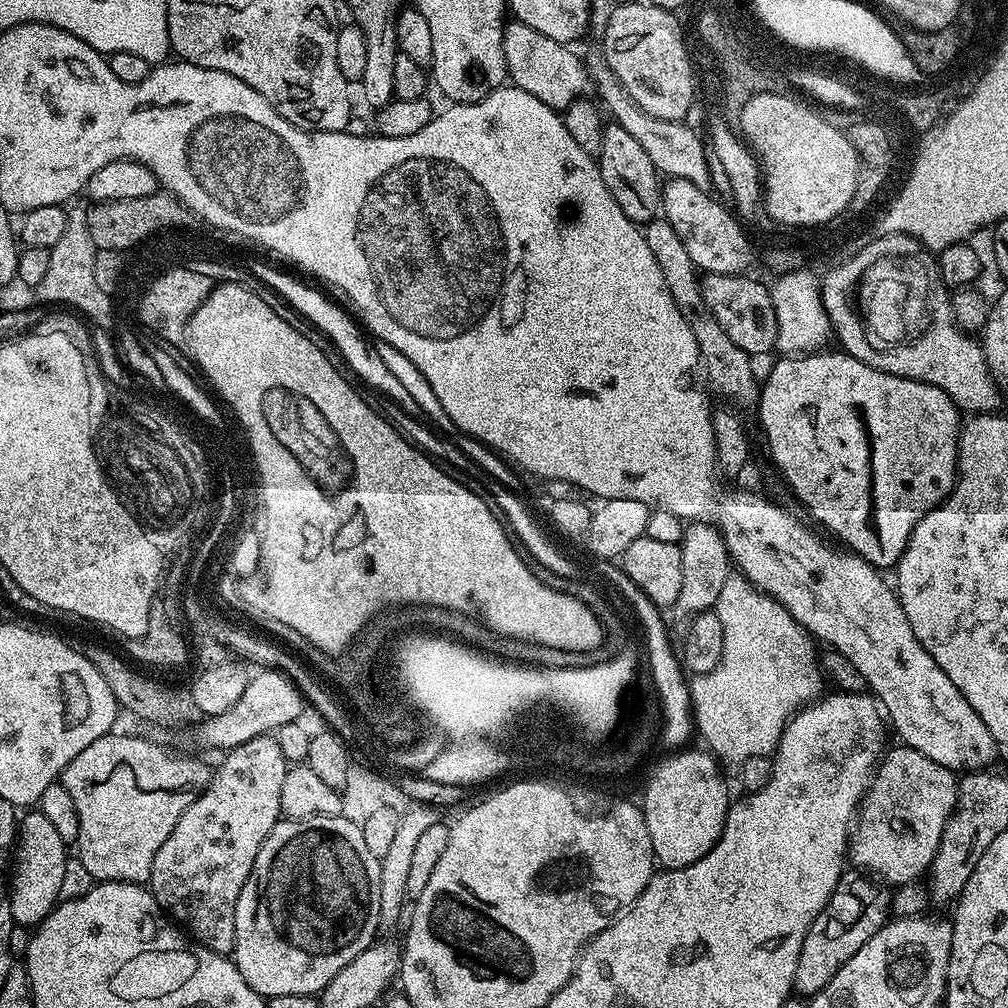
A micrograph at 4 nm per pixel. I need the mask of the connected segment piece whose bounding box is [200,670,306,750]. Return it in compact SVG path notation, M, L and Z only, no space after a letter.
M260 670L249 679L246 690L226 714L209 716L200 728L200 740L208 748L224 748L231 750L240 744L250 742L250 738L258 738L275 733L286 722L301 719L300 711L306 708L306 700L301 689L291 684L289 677L280 670Z

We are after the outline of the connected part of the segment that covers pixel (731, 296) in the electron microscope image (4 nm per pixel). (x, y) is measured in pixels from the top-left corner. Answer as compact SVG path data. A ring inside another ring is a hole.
M709 272L700 281L702 298L710 314L726 330L726 338L753 358L764 356L776 348L778 326L774 314L774 302L769 285L760 280L751 280L751 275L716 274Z

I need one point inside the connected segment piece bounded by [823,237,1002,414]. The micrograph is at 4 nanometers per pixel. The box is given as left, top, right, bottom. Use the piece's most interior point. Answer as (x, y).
(890, 308)

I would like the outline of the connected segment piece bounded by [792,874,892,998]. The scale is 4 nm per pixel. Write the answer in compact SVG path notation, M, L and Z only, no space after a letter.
M851 874L841 876L835 894L830 898L830 902L826 902L826 906L820 911L818 918L814 918L814 922L802 942L802 954L798 954L798 970L794 970L794 982L792 983L793 989L801 997L811 998L821 992L826 986L826 982L830 982L830 978L834 978L834 974L838 974L838 970L846 961L854 954L858 954L858 950L862 950L862 946L866 946L866 942L870 942L870 938L874 938L874 934L878 934L880 927L888 923L890 919L891 891L879 879L869 878L864 874L856 875L860 876L851 876Z

